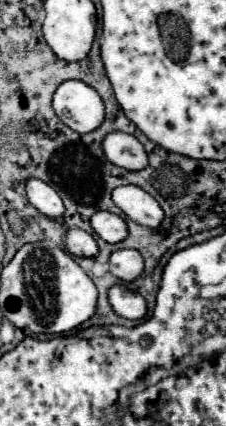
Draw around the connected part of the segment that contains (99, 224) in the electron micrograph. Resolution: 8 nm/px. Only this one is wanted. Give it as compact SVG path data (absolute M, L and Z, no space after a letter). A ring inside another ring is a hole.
M96 211L90 223L92 223L92 229L108 243L118 243L128 235L124 219L110 211Z

